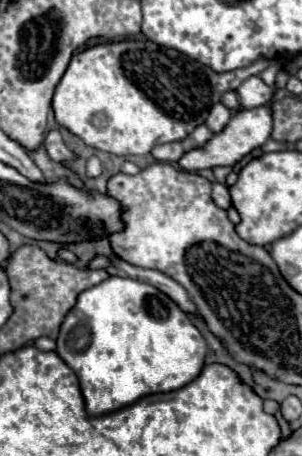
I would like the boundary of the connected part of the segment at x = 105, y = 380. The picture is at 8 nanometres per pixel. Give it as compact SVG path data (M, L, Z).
M113 275L79 293L75 307L61 323L55 351L77 375L87 413L103 415L131 405L145 395L175 391L193 381L203 367L207 345L191 319L165 293L145 281Z

